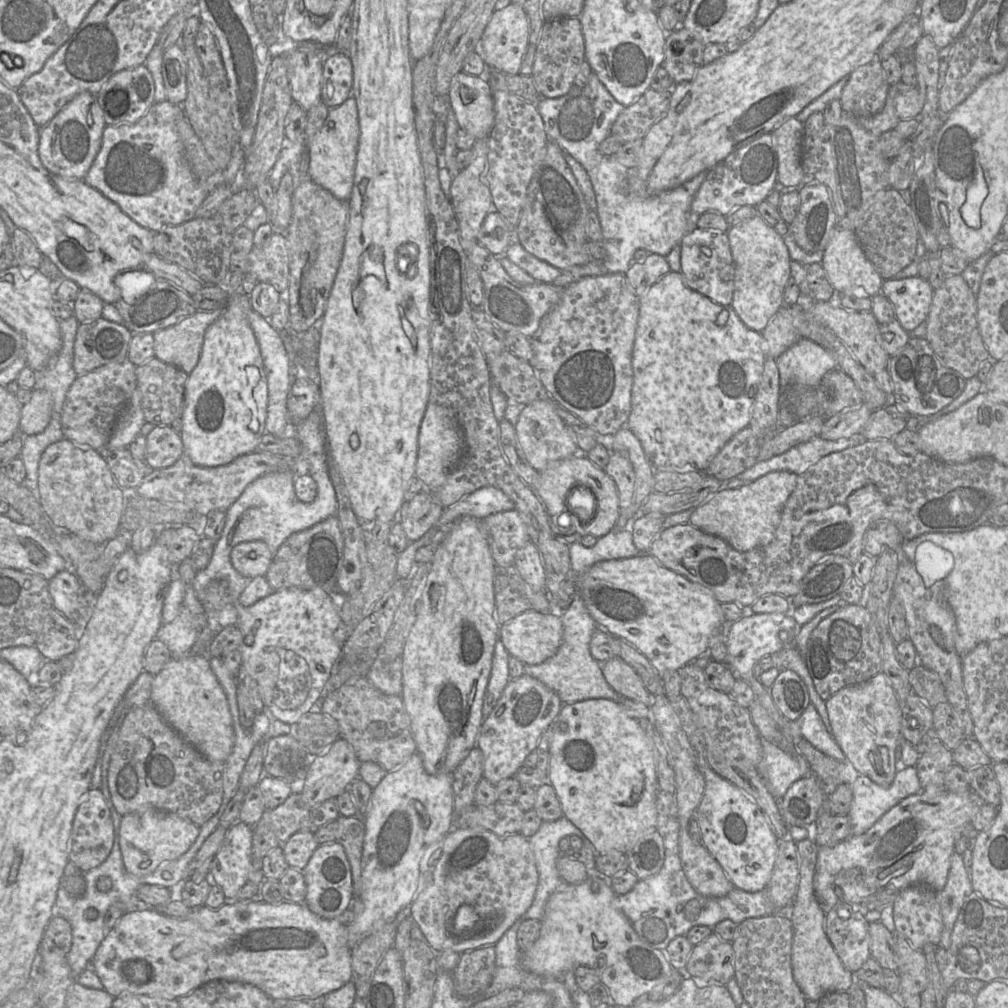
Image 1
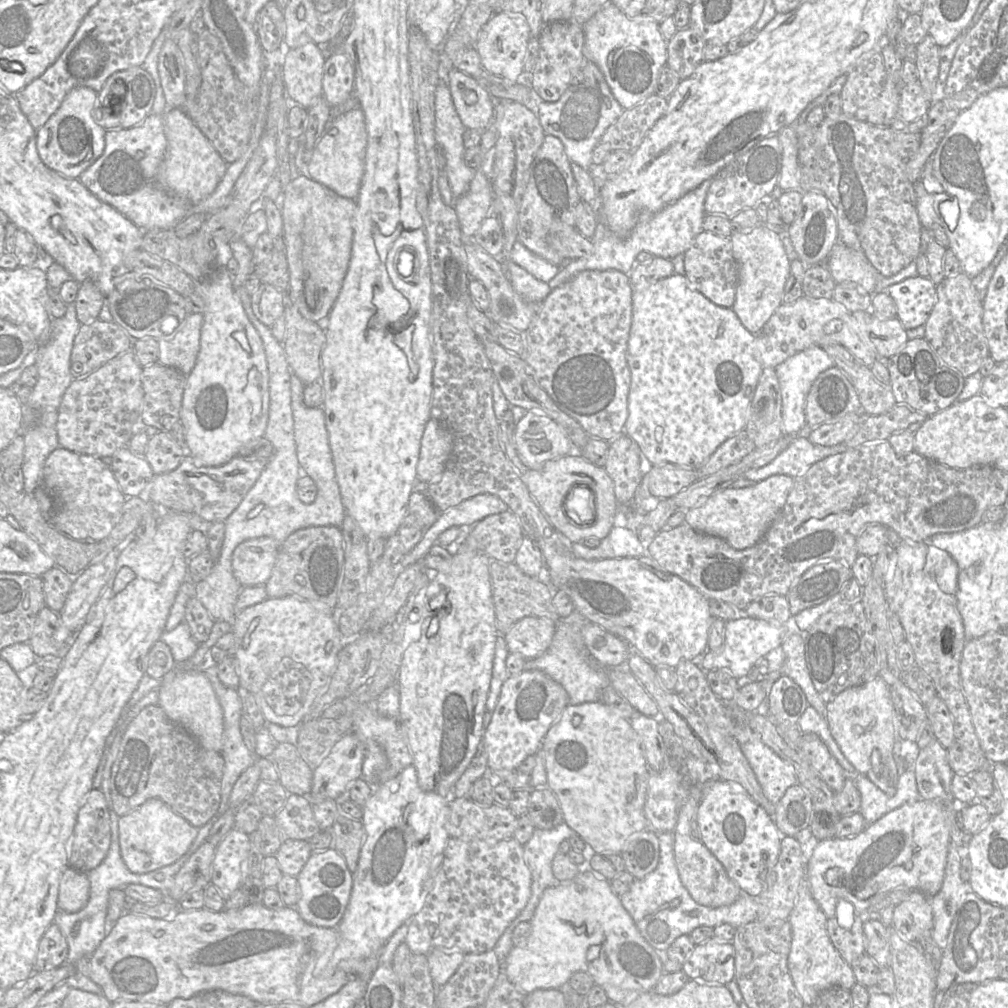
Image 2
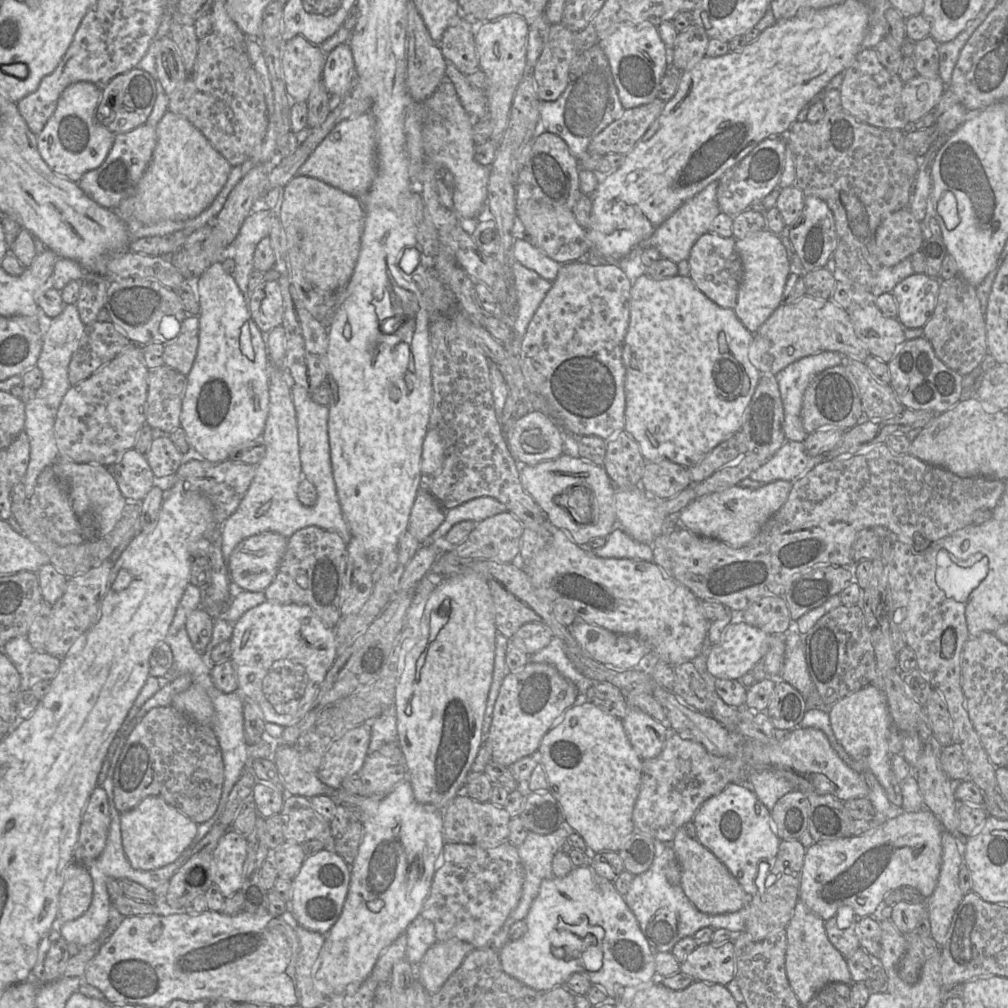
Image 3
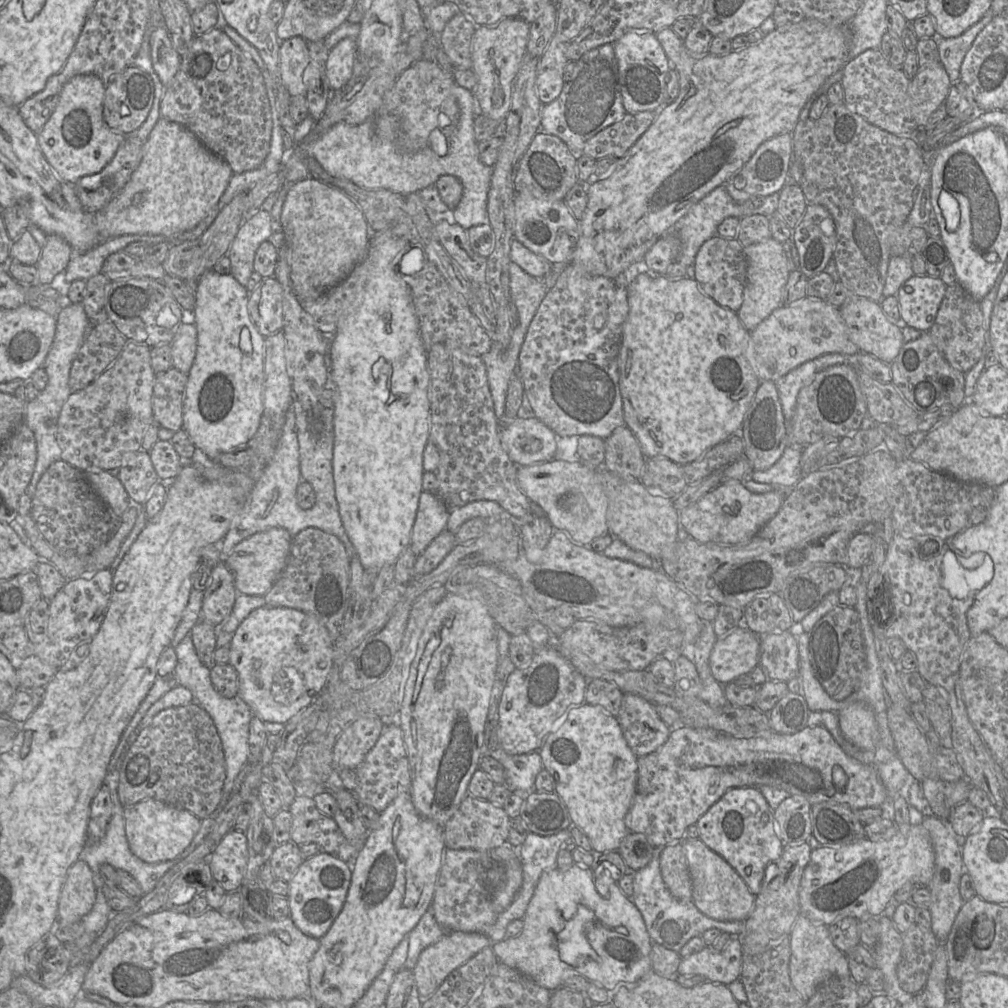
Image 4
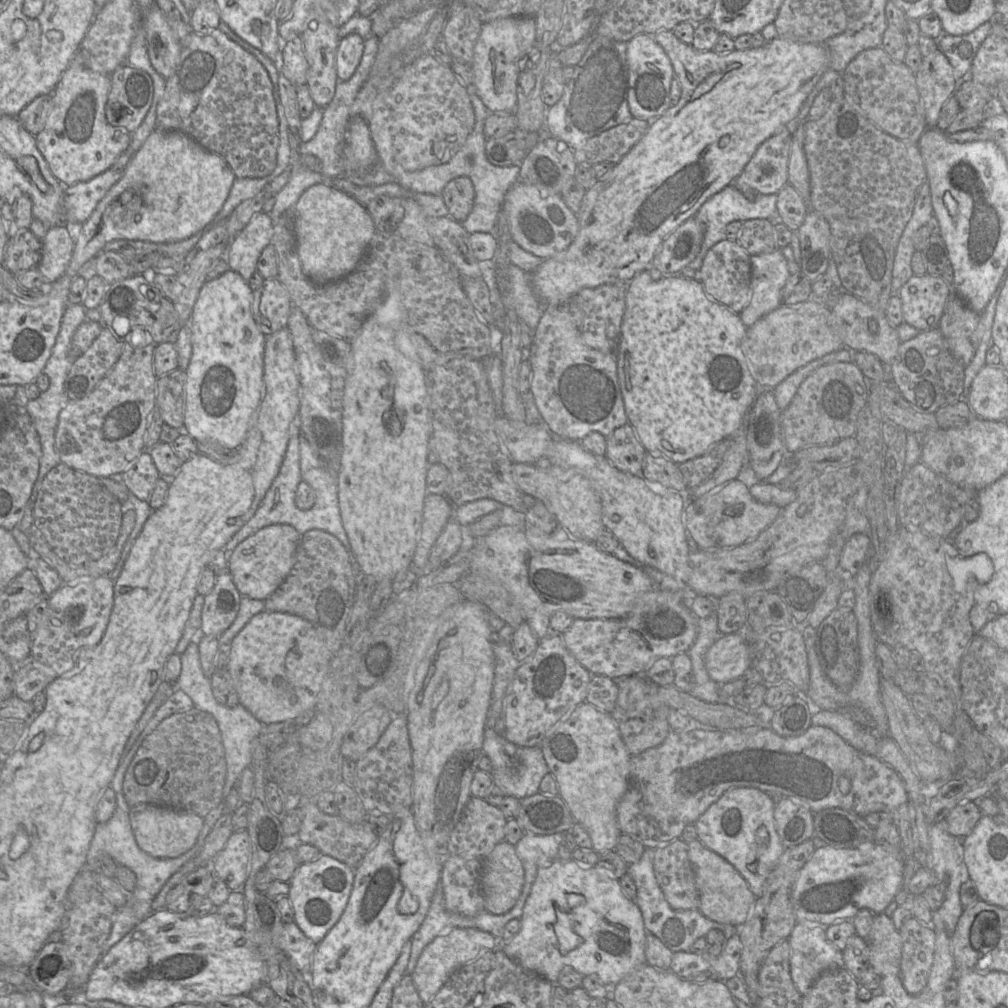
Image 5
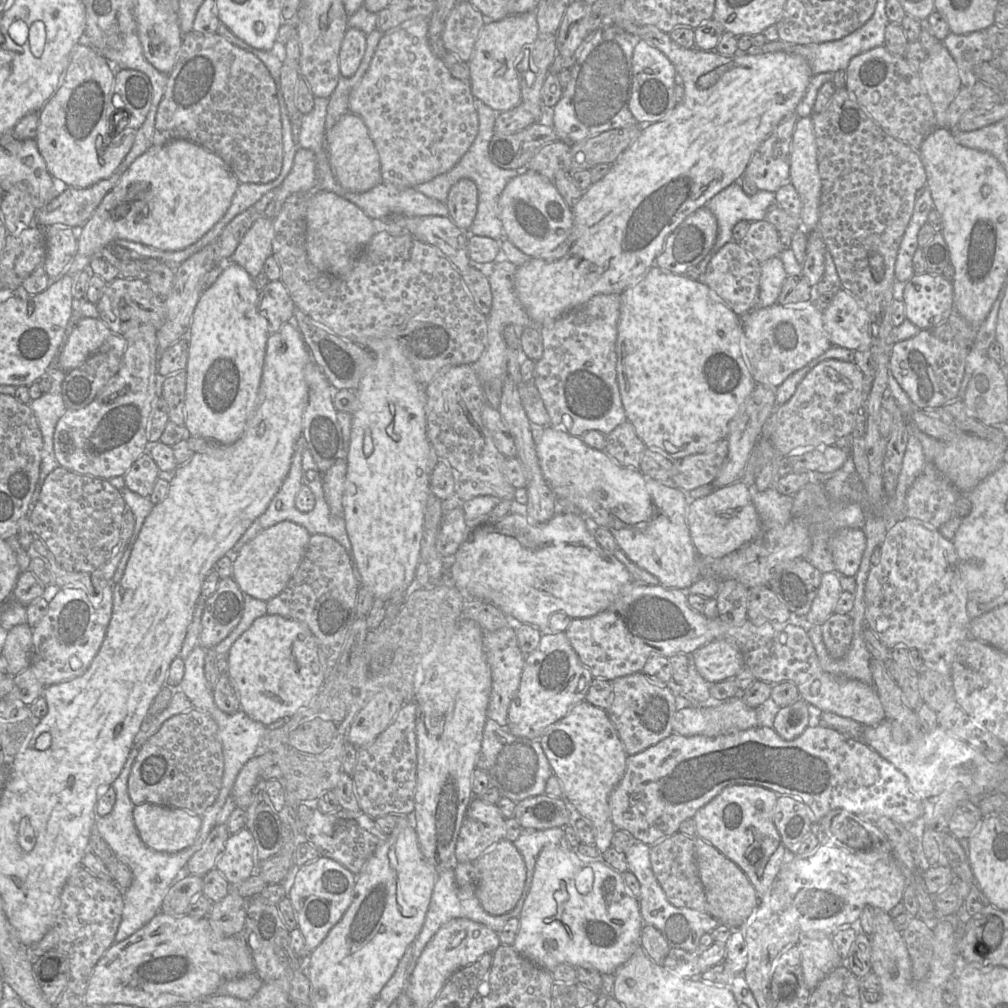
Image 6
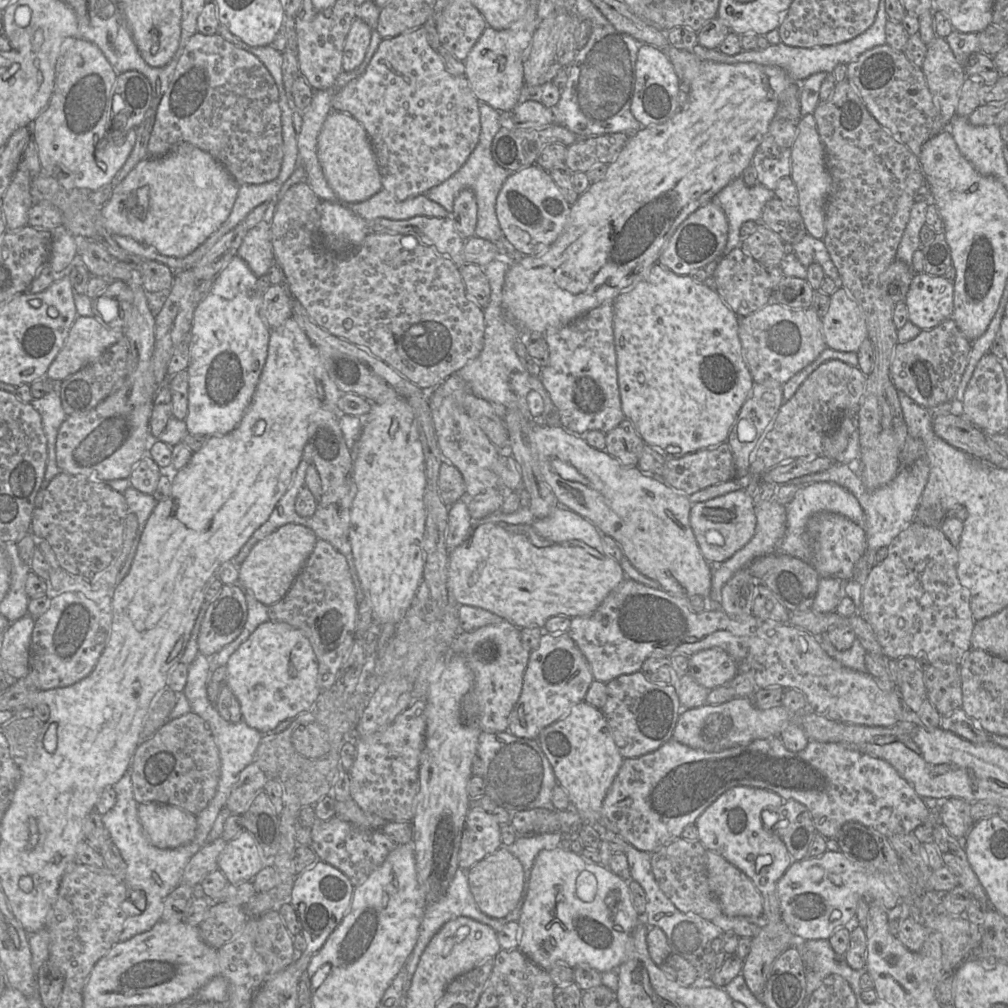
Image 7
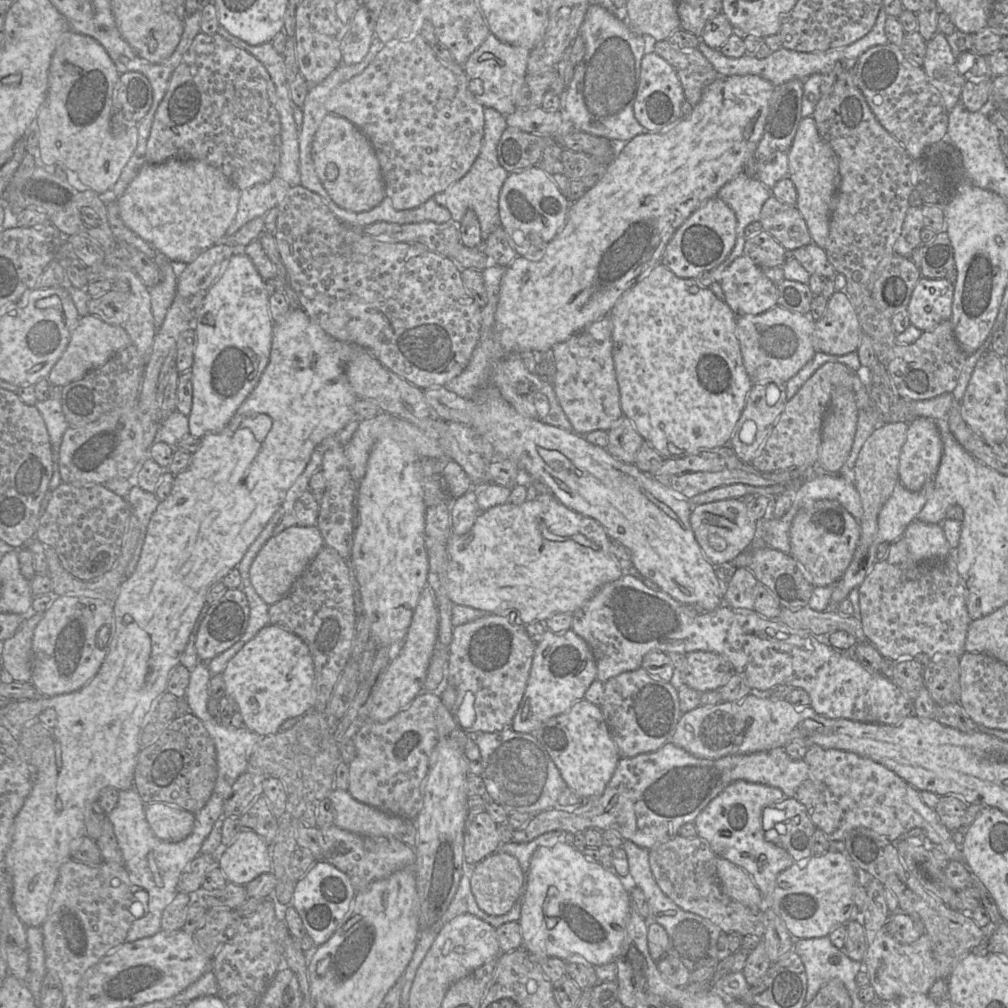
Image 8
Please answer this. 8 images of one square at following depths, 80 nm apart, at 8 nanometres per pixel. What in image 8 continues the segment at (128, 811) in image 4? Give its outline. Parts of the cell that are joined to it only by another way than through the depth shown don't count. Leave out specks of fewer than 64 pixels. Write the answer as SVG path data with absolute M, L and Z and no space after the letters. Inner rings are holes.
M161 802L145 804L145 816L154 835L167 842L184 840L191 834L195 822L192 812Z

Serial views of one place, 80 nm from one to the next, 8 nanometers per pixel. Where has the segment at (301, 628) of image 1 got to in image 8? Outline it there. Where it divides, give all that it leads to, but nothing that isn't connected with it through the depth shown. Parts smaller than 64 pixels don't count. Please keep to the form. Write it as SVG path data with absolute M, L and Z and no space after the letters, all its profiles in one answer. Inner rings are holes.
M278 625L263 627L229 660L222 675L226 695L238 704L244 726L259 736L279 732L285 720L303 716L313 709L316 701L314 663L309 647L297 635Z

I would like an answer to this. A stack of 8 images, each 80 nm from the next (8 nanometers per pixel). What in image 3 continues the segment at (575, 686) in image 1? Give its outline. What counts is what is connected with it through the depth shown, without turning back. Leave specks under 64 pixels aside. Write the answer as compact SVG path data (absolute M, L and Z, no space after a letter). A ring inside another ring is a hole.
M553 636L546 647L529 657L529 661L554 666L563 677L570 680L577 687L579 696L585 696L587 690L595 682L598 682L584 676L575 668L558 637Z

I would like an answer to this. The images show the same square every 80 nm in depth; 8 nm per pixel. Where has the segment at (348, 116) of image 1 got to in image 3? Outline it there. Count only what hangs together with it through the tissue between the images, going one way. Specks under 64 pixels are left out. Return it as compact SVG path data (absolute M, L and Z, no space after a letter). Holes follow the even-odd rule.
M372 113L338 123L300 166L296 175L316 178L352 196L364 196L377 175L376 124Z

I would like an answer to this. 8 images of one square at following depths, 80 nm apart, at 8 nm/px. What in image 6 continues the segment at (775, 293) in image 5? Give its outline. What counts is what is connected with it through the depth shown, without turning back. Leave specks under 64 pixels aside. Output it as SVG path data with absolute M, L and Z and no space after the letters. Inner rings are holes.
M779 256L760 263L760 267L761 277L756 309L776 304L782 285L787 278L787 273Z

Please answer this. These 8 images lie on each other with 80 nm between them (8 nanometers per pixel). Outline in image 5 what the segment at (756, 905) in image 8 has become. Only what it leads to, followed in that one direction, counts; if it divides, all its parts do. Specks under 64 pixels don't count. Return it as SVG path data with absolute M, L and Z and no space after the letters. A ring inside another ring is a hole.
M698 839L688 843L688 856L699 891L698 910L712 921L740 928L749 918L757 899L746 880L728 861Z

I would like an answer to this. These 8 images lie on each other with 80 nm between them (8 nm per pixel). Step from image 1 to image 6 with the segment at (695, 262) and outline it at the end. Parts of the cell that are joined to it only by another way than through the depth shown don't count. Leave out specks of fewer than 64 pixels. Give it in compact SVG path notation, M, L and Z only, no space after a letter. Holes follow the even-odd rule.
M736 241L726 243L711 259L705 271L706 285L739 317L756 309L761 277L760 262Z

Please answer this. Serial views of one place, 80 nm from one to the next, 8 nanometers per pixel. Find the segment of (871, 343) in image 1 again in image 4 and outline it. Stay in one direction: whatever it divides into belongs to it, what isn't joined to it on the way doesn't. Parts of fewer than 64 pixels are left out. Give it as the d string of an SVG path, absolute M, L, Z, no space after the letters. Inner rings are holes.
M808 296L801 301L776 308L753 331L745 349L745 356L760 381L777 382L801 364L828 353L856 357L860 350L850 340L848 329L839 308L826 300Z

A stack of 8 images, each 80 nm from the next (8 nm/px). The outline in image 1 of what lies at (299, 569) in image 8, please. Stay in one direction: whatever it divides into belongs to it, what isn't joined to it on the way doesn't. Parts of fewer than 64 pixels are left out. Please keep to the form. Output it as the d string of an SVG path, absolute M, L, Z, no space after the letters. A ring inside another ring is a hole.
M263 541L241 542L233 547L230 558L233 567L243 576L266 576L274 554Z

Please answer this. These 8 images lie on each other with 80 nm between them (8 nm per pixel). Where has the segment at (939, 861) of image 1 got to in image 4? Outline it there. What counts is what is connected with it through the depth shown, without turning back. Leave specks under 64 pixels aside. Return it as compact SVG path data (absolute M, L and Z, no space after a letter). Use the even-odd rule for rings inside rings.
M903 824L889 839L872 841L863 838L840 847L819 846L811 850L799 889L801 913L816 923L830 925L836 919L852 917L880 918L890 898L906 883L927 886L934 874L934 849L928 831L922 824Z

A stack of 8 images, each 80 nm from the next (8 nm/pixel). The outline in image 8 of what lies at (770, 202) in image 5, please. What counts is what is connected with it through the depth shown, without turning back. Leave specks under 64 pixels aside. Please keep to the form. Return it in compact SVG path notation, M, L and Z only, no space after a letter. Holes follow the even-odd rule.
M740 172L727 182L717 196L734 211L737 218L736 243L727 258L711 271L714 281L720 283L723 273L730 264L744 254L746 241L745 228L752 222L760 220L760 213L766 200L772 196L771 189L757 178L749 178Z

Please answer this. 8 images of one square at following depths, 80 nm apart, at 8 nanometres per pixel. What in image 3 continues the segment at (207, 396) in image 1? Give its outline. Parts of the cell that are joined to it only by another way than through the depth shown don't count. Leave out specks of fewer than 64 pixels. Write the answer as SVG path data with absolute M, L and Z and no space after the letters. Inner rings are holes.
M221 262L208 267L194 282L194 286L200 305L199 344L193 366L186 378L180 426L185 431L191 450L197 452L199 458L216 464L227 460L232 450L239 445L261 439L269 410L269 356L265 334L252 320L244 295ZM244 323L249 325L254 360L249 360L240 350L239 340Z

